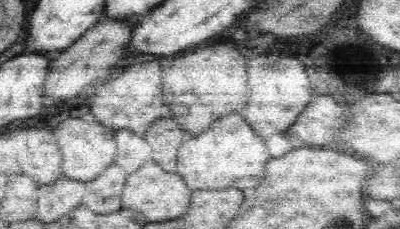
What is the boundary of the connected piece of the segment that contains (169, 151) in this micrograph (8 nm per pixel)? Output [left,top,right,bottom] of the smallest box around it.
[146,121,186,173]

